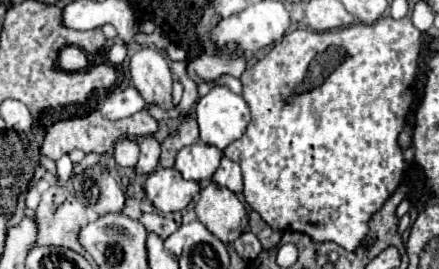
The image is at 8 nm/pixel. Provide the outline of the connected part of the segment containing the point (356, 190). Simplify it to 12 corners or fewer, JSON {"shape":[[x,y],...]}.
{"shape":[[410,18],[288,32],[224,148],[278,232],[354,252],[402,184]]}

